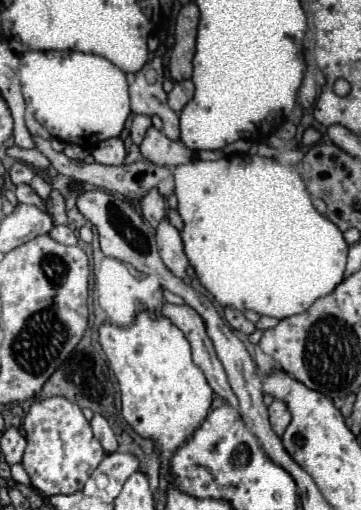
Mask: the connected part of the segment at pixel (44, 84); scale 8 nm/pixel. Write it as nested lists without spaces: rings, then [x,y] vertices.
[[[26,52],[20,56],[20,84],[22,96],[26,98],[26,110],[58,140],[80,144],[86,150],[92,150],[96,144],[120,136],[124,122],[130,114],[130,98],[128,98],[128,82],[126,74],[114,66],[110,60],[84,54],[84,52]]]

